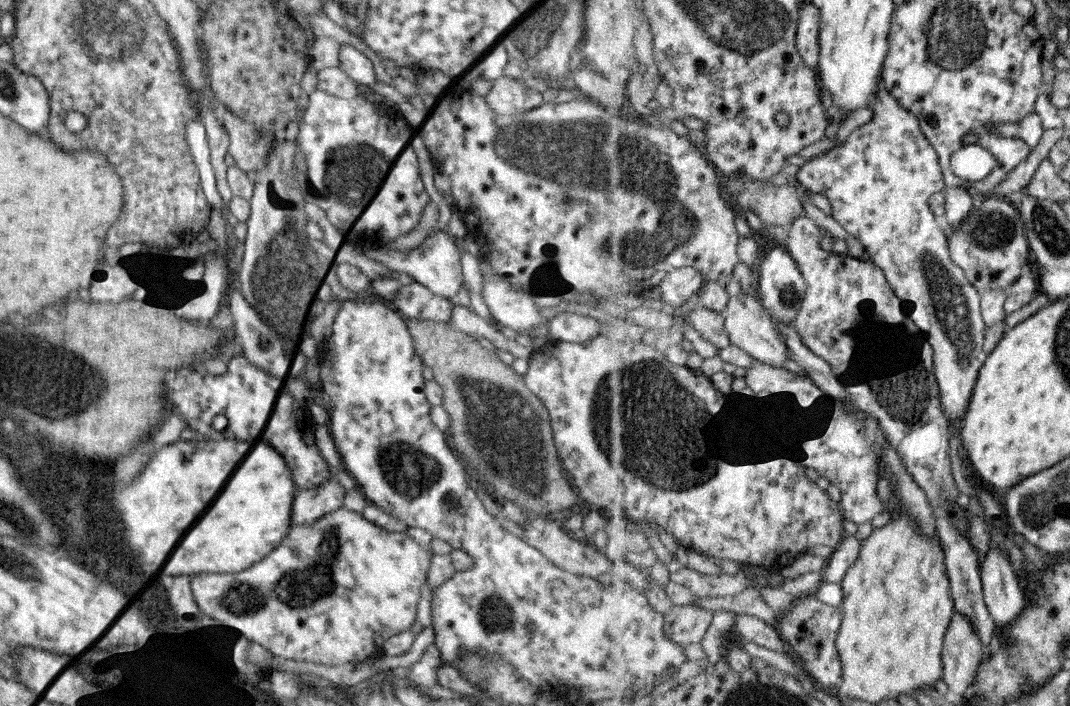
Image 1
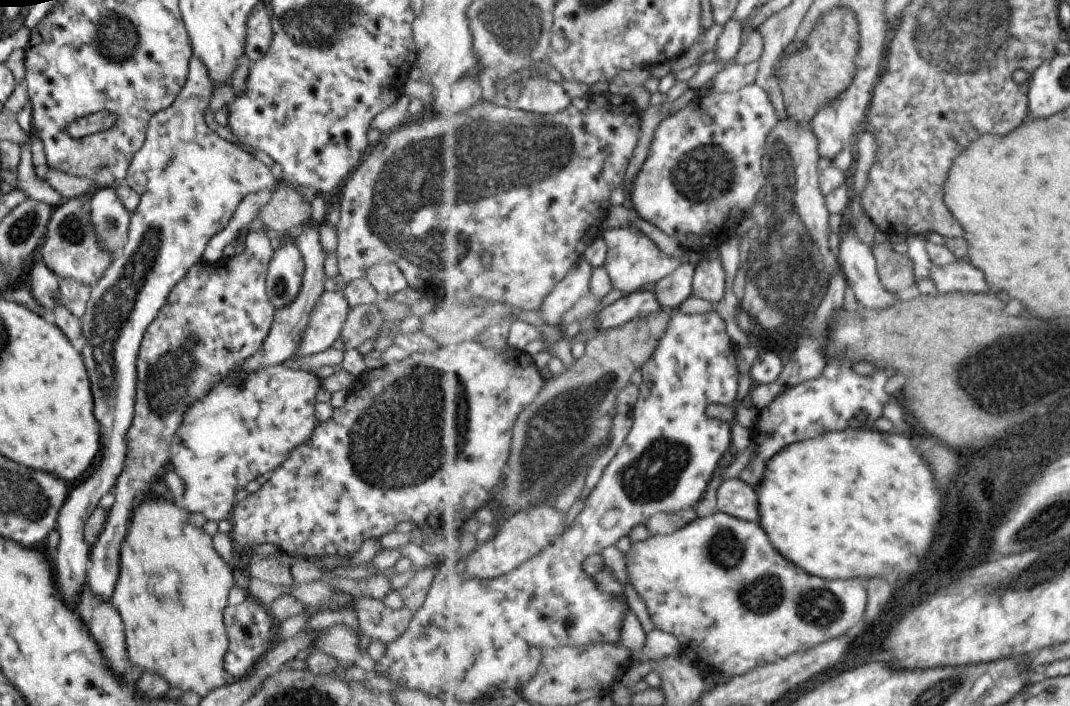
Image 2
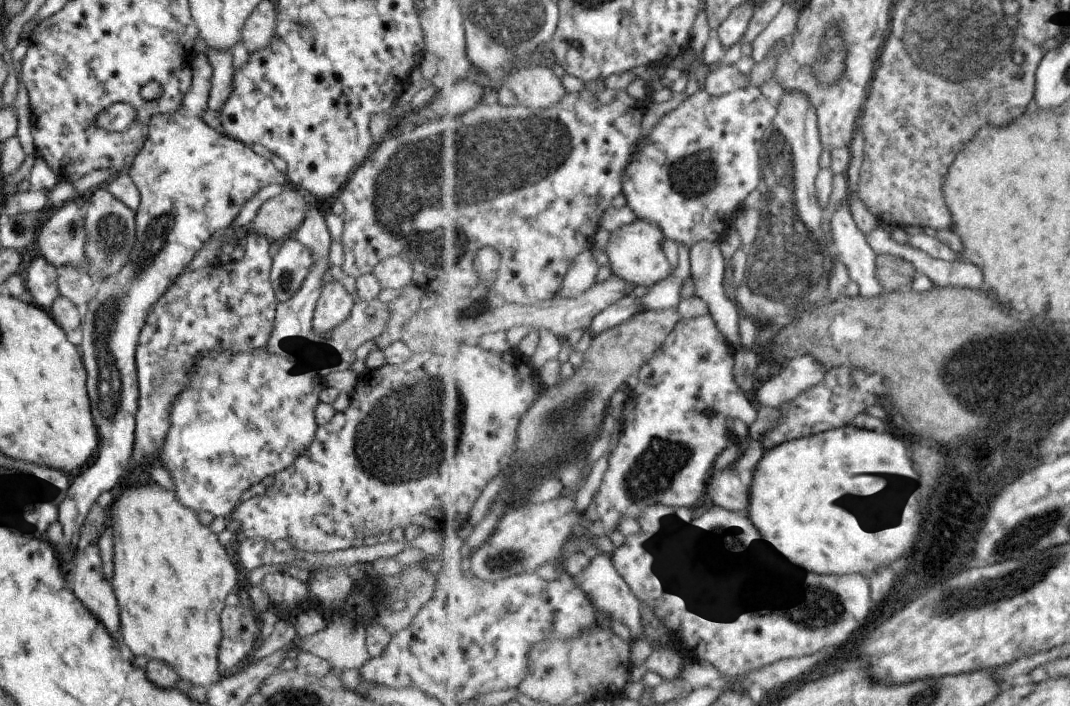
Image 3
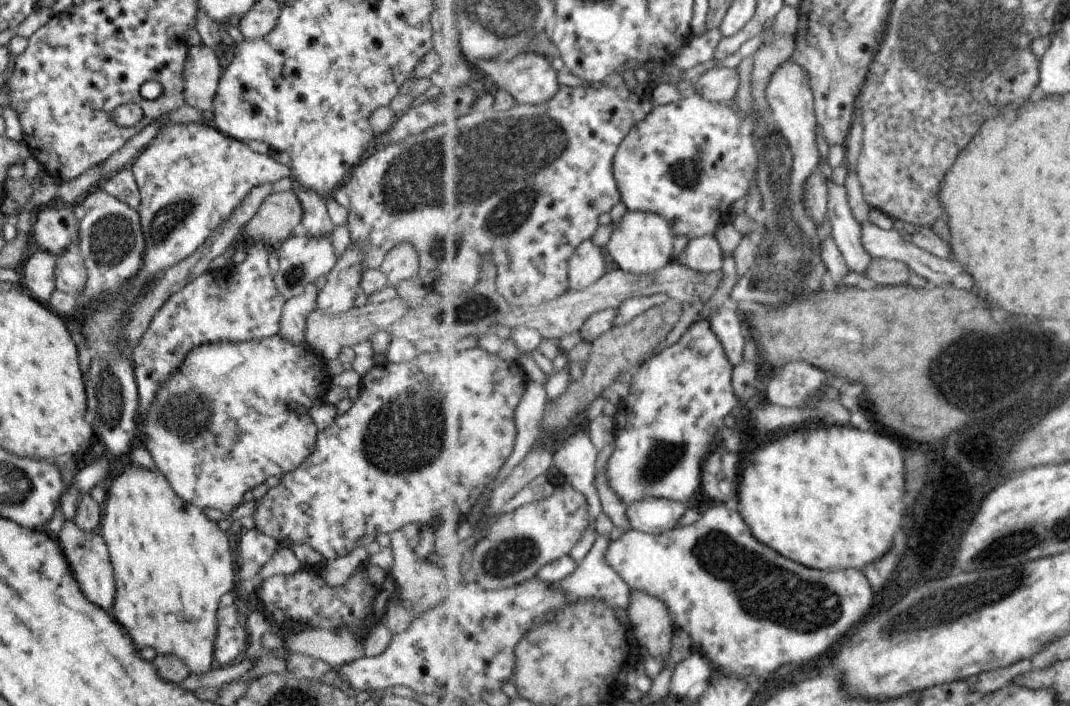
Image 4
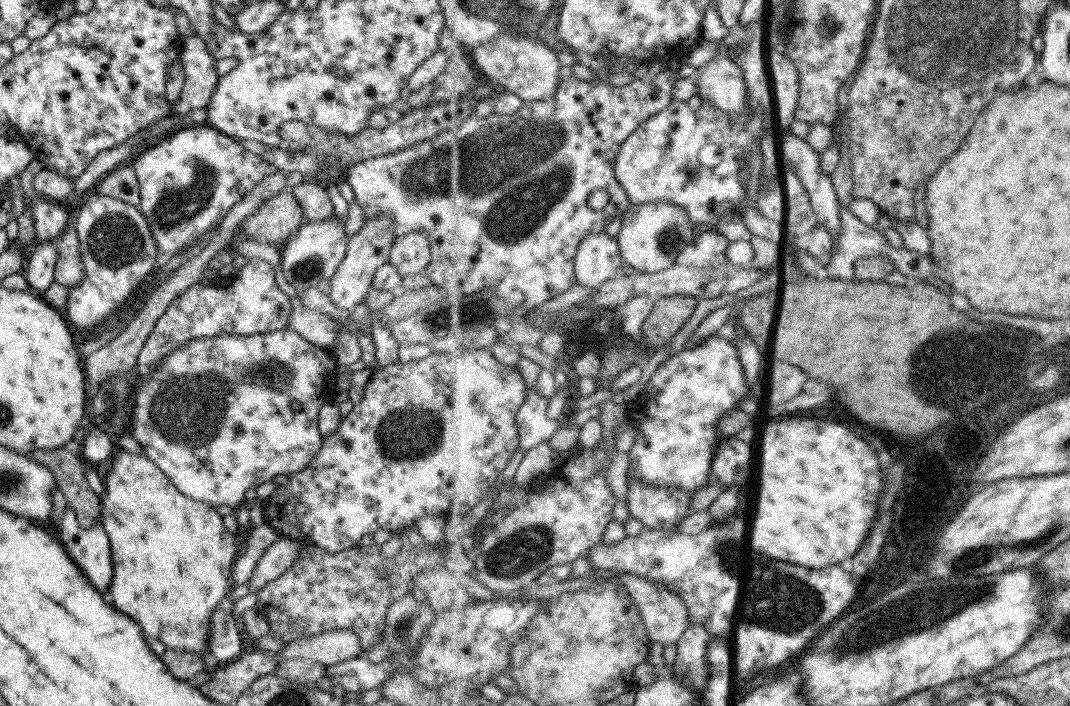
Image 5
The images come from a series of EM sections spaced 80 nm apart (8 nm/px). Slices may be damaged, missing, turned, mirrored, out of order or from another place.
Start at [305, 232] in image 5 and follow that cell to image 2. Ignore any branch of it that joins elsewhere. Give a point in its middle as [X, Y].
[283, 280]

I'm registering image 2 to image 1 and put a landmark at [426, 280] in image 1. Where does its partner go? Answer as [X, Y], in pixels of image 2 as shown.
[638, 283]

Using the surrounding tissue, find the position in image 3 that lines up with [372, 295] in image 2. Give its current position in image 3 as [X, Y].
[372, 295]

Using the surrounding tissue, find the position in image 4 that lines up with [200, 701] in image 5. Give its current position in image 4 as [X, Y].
[197, 701]

